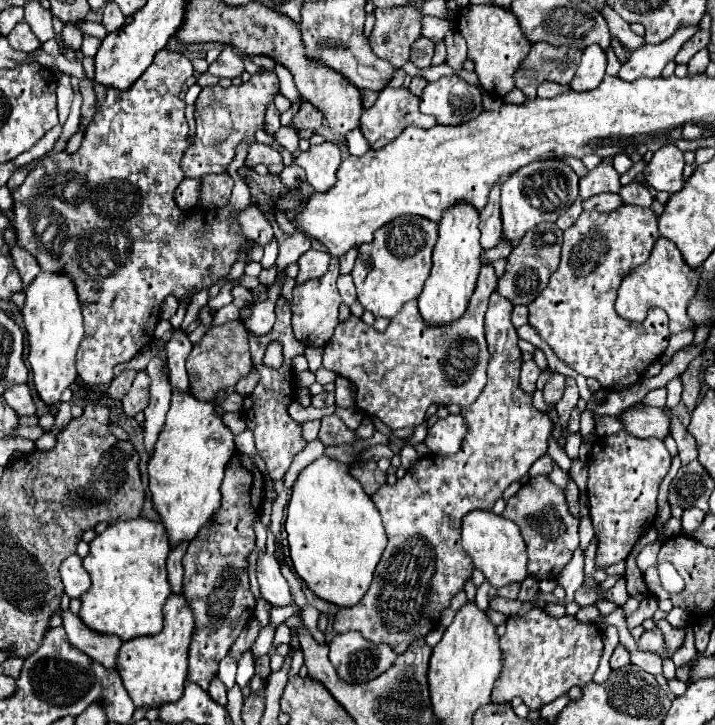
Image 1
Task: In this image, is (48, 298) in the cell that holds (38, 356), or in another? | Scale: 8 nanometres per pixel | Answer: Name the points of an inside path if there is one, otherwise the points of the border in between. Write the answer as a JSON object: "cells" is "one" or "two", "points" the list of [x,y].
{"cells":"one","points":[[38,355],[46,340]]}

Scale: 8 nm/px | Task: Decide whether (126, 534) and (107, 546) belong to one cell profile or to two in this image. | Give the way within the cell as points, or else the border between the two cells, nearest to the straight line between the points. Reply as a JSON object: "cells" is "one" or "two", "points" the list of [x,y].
{"cells":"one","points":[[115,540]]}

